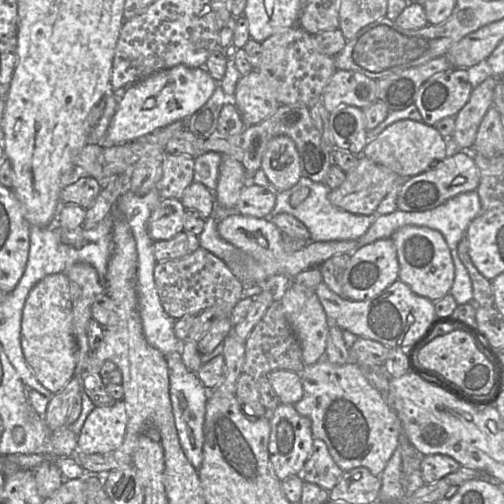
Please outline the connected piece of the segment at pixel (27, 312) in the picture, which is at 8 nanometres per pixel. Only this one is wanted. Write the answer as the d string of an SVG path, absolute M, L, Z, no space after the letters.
M65 273L47 275L30 290L22 313L21 347L37 380L52 393L59 393L75 375L72 301Z

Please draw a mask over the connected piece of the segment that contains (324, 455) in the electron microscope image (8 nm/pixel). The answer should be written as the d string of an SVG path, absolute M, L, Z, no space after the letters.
M314 437L312 453L301 473L304 482L316 484L330 492L337 485L343 473L331 457L325 442Z

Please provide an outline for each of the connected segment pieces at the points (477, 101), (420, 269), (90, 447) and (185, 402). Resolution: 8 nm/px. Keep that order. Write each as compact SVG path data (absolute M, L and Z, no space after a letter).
M490 76L473 88L468 102L455 116L455 128L449 140L457 150L462 150L470 157L474 157L473 145L480 123L493 106L496 76Z
M405 226L391 239L397 249L399 279L417 295L435 302L450 293L455 278L455 266L443 235L431 228Z
M123 399L112 406L96 406L78 436L78 450L85 454L103 454L118 449L126 434L127 421Z
M169 370L169 385L172 412L181 448L188 461L198 471L203 461L206 403L212 390L207 390L198 376L190 370L183 373Z

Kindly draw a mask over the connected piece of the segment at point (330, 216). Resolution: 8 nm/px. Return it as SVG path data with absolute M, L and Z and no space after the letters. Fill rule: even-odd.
M302 176L298 183L286 191L276 193L276 205L270 216L275 216L281 213L287 213L300 220L309 230L311 240L315 242L326 241L358 241L370 228L375 221L377 215L356 215L334 206L328 195L331 189L325 183L314 182L309 178ZM302 187L308 187L310 190L309 196L298 206L290 205L290 197L293 193Z

